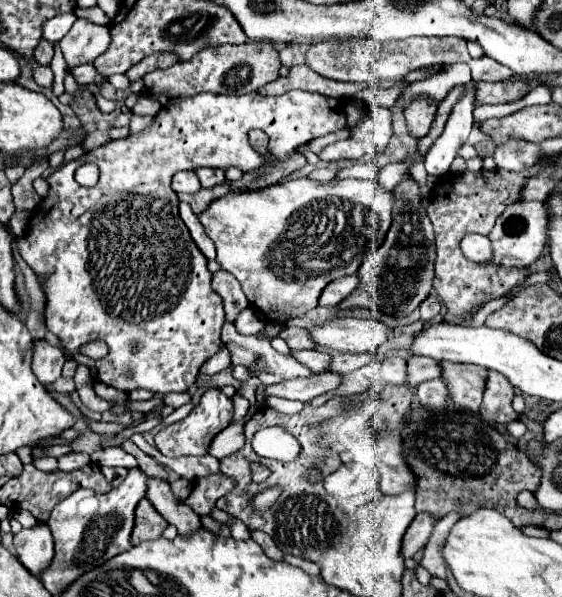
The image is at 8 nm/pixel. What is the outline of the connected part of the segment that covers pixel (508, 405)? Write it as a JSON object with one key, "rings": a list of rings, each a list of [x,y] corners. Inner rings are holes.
{"rings":[[[490,371],[480,415],[488,423],[518,421],[520,413],[512,409],[512,397],[514,397],[514,387],[510,385],[510,381],[502,373]]]}

